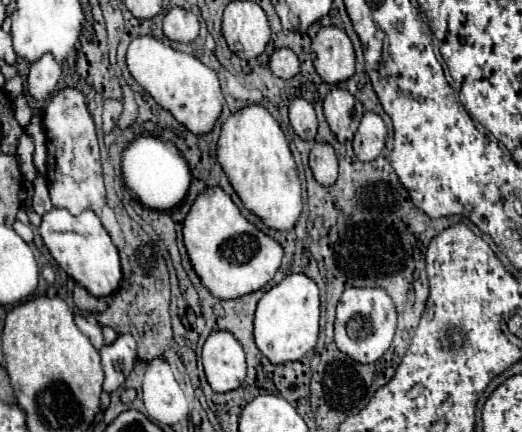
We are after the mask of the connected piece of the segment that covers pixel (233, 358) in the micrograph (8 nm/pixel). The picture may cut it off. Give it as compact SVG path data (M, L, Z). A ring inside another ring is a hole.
M213 332L203 344L203 368L213 392L237 390L245 380L245 352L229 332Z

